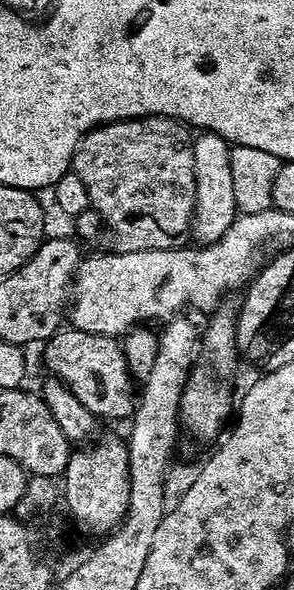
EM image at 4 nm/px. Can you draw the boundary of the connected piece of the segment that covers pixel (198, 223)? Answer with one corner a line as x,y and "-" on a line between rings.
201,131
192,141
192,149
194,150
196,197
190,236
197,245
203,246
218,242
218,238
222,238
222,234
230,230
238,215
238,209
234,198
234,174
230,174
228,141
213,132

